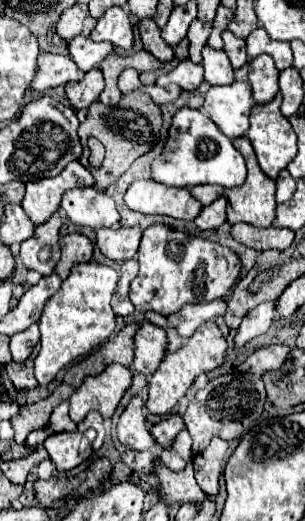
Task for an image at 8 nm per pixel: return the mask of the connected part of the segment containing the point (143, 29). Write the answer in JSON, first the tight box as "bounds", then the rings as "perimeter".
{"bounds":[138,18,174,62],"perimeter":[[[144,18],[138,22],[138,32],[140,38],[144,42],[144,48],[154,54],[160,62],[170,62],[174,58],[174,50],[162,40],[160,36],[160,28],[156,26],[156,22],[152,18]]]}

